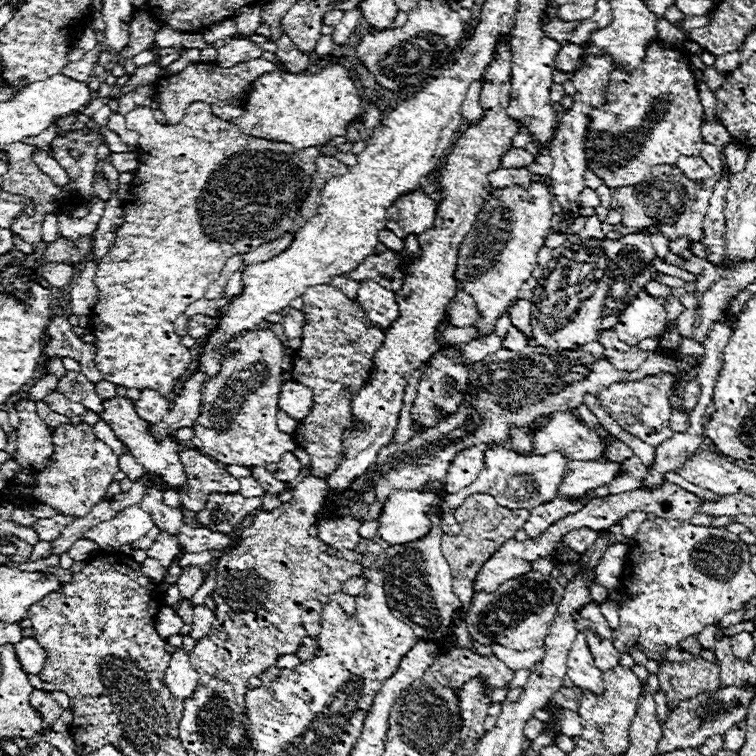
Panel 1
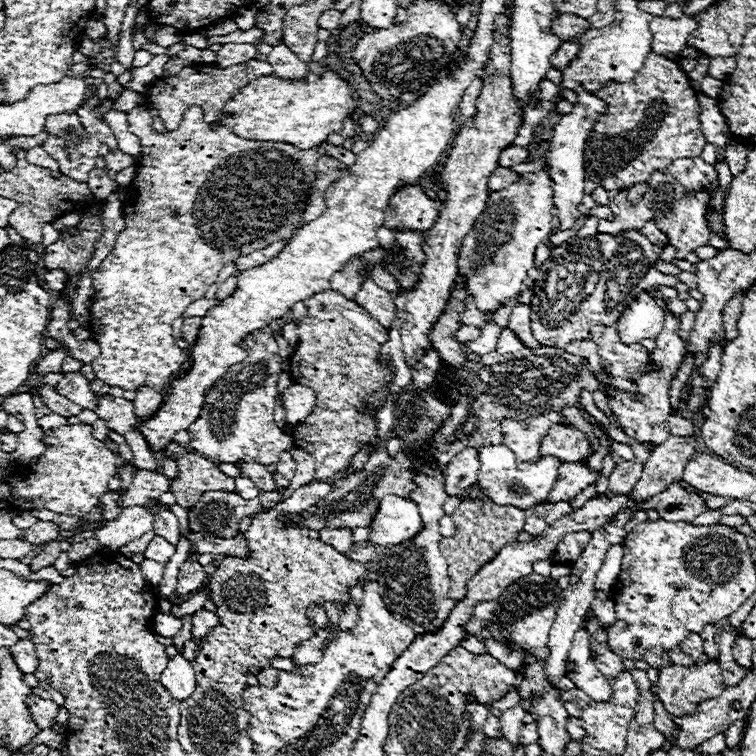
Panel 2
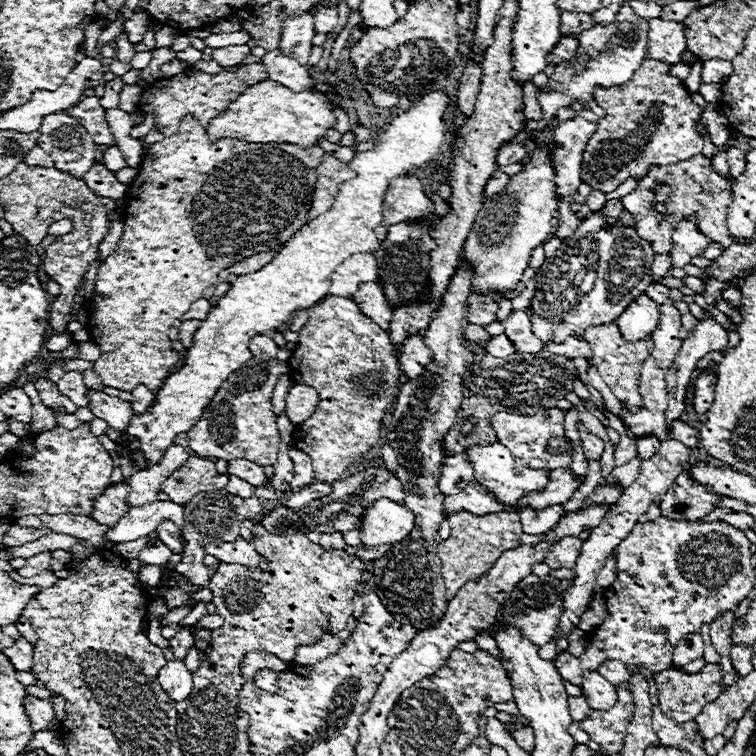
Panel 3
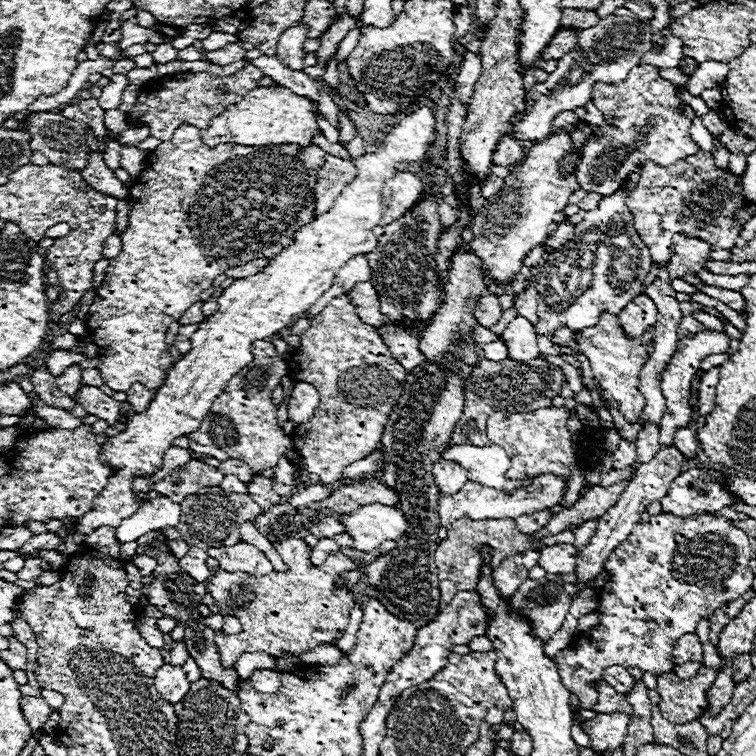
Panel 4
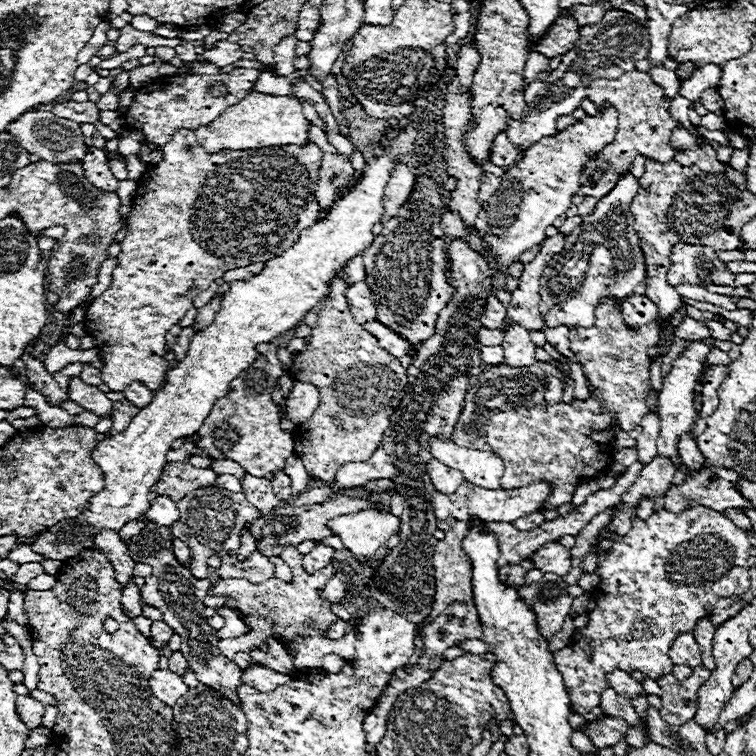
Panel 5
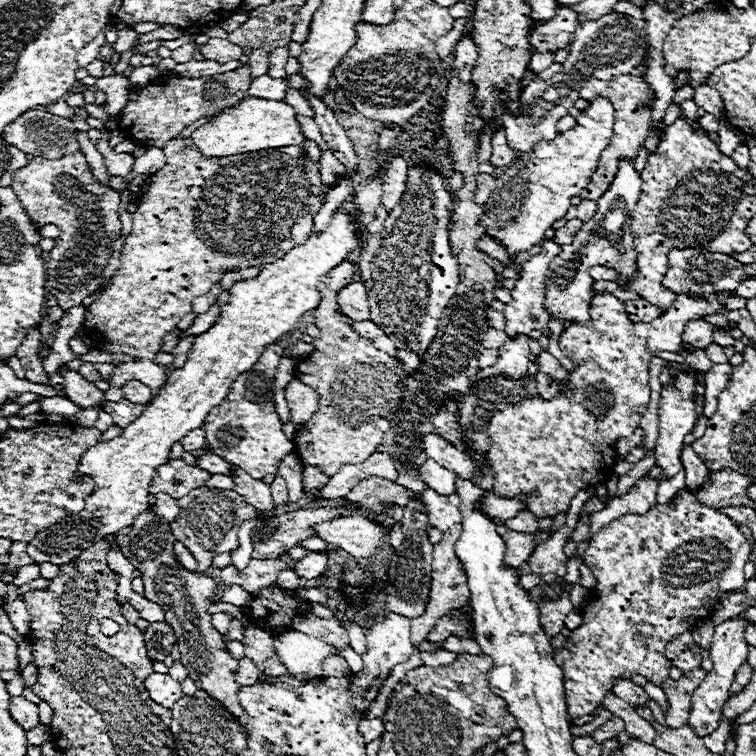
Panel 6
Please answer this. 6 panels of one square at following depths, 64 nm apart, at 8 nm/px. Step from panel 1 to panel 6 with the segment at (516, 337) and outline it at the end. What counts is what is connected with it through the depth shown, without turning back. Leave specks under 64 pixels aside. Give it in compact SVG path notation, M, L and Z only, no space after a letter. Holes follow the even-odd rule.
M480 348L480 358L478 358L480 368L488 368L488 366L496 364L498 356L500 356L500 354L498 354L496 348Z

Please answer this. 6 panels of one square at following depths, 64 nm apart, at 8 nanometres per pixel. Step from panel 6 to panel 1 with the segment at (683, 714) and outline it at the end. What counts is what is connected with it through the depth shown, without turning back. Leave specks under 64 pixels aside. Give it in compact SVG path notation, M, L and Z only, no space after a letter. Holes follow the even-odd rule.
M696 658L690 662L664 662L658 672L660 688L666 692L666 704L674 708L680 700L720 686L720 668L714 662Z

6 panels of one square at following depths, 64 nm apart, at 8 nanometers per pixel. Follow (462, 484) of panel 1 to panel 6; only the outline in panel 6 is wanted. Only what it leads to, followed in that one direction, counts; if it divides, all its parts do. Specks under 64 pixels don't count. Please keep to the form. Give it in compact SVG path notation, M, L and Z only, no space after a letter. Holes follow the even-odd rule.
M428 458L426 464L420 468L420 476L426 480L426 484L436 490L442 496L450 496L456 490L456 474L444 466L440 466L436 460Z

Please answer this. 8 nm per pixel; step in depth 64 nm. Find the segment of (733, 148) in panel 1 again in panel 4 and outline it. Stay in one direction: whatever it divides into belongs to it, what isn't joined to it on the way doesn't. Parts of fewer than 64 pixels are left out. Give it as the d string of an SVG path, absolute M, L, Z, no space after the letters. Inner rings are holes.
M732 152L730 154L730 166L728 166L728 170L734 176L742 176L742 172L746 170L746 154L744 152Z

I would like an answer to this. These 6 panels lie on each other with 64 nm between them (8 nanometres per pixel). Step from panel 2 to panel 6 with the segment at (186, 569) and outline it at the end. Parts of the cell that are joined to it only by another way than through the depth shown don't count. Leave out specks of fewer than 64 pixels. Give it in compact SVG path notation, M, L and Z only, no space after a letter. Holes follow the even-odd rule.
M196 488L194 492L188 492L182 496L178 502L180 514L178 518L170 524L174 536L178 542L186 544L190 548L192 556L198 562L196 574L204 576L208 568L212 566L212 558L220 552L232 552L238 548L238 528L244 520L256 518L256 508L246 504L240 494L230 492L230 490L218 490L218 488Z

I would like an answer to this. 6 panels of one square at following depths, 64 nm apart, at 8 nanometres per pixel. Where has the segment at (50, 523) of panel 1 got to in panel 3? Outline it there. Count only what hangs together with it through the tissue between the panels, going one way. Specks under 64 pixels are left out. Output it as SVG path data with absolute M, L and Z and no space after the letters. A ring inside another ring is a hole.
M12 526L2 542L8 544L8 546L22 546L22 544L34 542L34 540L46 536L46 534L50 534L50 528L46 528L46 526L42 526L42 528L20 528L20 526Z

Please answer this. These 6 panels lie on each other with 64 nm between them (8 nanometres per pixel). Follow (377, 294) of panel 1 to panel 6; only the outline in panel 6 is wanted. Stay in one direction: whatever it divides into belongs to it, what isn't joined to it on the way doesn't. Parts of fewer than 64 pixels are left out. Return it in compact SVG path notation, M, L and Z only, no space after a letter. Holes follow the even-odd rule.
M352 282L338 294L338 304L342 304L342 312L348 314L354 322L370 320L370 304L368 292L362 282Z

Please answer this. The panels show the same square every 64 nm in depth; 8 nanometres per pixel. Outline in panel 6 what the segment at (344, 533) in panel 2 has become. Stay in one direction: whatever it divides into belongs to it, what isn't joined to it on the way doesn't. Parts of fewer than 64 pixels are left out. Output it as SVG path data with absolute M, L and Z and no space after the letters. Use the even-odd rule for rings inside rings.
M310 552L308 556L304 556L296 562L296 572L298 572L298 576L304 576L304 578L320 576L326 568L328 568L326 552Z

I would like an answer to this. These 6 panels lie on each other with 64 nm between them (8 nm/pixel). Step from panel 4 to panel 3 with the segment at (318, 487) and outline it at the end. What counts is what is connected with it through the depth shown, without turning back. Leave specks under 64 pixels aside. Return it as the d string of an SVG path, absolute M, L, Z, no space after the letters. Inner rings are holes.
M312 482L304 488L300 488L298 492L292 492L288 496L288 500L282 502L282 506L286 508L300 508L300 506L306 506L310 504L312 500L318 500L322 496L328 496L332 492L332 486L330 484L318 484L318 482Z

